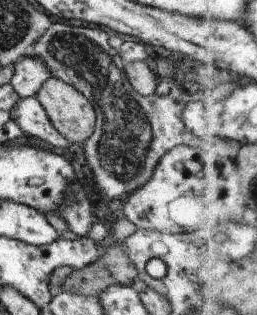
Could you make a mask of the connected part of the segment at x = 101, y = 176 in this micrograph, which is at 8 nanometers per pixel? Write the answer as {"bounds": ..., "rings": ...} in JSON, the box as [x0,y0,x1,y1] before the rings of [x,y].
{"bounds":[29,22,202,201],"rings":[[[53,22],[47,32],[37,38],[37,42],[29,50],[33,58],[43,60],[43,64],[51,70],[53,77],[59,78],[81,92],[91,102],[96,110],[96,120],[93,134],[84,142],[83,152],[87,166],[93,172],[95,192],[99,201],[103,196],[119,198],[123,194],[131,194],[137,188],[146,184],[152,176],[152,171],[157,167],[158,161],[175,146],[188,145],[189,147],[201,146],[202,138],[194,136],[183,123],[183,110],[193,103],[199,96],[193,86],[180,80],[161,82],[156,87],[156,92],[149,97],[140,96],[128,83],[123,70],[123,62],[119,54],[109,45],[107,32],[99,28],[85,28],[85,26],[69,26],[61,22]]]}

